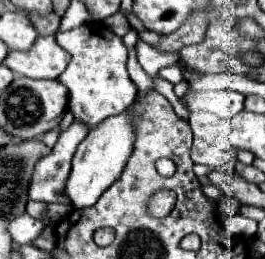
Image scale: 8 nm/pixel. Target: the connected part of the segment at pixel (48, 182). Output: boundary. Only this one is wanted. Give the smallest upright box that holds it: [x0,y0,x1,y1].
[28,120,90,204]

